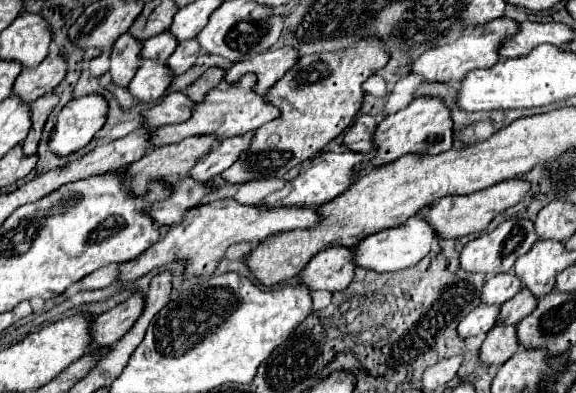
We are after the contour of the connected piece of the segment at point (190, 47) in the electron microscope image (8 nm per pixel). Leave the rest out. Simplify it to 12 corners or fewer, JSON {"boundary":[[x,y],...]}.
{"boundary":[[197,39],[177,45],[167,59],[173,77],[183,75],[199,57]]}

